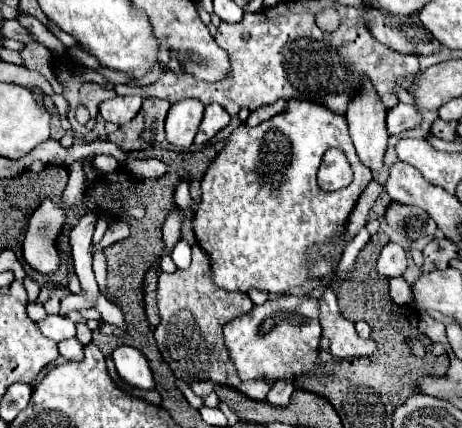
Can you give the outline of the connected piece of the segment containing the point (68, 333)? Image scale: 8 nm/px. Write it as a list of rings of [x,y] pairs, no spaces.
[[[46,316],[44,320],[38,322],[38,328],[40,328],[40,332],[42,332],[46,338],[52,338],[52,340],[56,340],[56,342],[76,336],[76,326],[74,326],[74,322],[72,322],[70,318],[66,318],[66,316]]]

